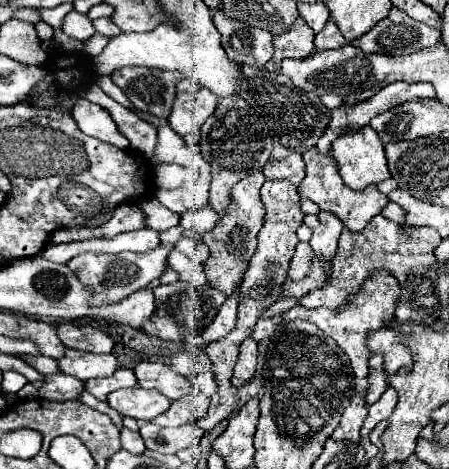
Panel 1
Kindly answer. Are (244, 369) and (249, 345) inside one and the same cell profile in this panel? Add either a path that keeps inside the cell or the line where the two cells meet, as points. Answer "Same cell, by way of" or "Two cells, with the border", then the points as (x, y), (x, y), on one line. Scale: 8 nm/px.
Same cell, by way of (246, 358)

